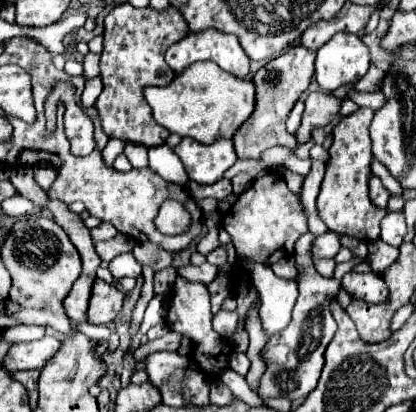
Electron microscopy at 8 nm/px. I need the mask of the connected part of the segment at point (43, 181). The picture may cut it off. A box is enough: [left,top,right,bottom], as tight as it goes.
[35,165,57,189]

